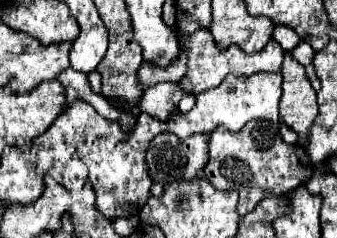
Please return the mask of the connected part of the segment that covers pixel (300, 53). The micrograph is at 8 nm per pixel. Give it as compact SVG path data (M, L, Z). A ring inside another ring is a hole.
M302 40L290 54L292 54L294 60L298 60L298 62L306 68L306 76L308 76L312 88L318 92L318 90L320 90L320 80L316 78L316 70L314 70L314 64L312 64L312 60L314 60L314 50L312 50L312 46L308 46L308 42Z

